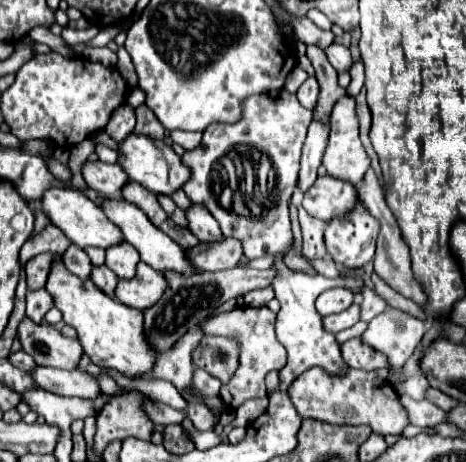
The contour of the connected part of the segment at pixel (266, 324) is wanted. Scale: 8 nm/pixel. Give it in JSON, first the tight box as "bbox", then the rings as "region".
{"bbox":[201,306,287,410],"region":[[[239,306],[231,312],[221,312],[221,314],[211,314],[201,330],[203,334],[209,336],[225,336],[233,338],[239,342],[239,367],[233,378],[226,385],[221,387],[221,400],[225,408],[237,410],[243,402],[253,400],[253,398],[265,398],[265,374],[269,370],[281,370],[287,362],[287,352],[283,344],[275,336],[275,312],[271,312],[267,306],[261,308],[251,308],[251,306]]]}

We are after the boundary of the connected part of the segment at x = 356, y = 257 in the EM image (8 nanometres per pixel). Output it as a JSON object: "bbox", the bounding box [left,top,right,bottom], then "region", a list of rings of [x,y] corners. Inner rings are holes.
{"bbox":[325,204,379,270],"region":[[[357,204],[353,212],[329,222],[325,230],[325,246],[337,264],[355,270],[373,260],[377,232],[379,222]]]}

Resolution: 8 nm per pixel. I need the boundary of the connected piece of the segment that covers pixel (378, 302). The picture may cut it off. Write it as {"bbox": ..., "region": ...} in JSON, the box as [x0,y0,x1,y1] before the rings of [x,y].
{"bbox":[359,288,387,322],"region":[[[365,288],[359,298],[359,308],[361,308],[361,320],[371,322],[371,318],[375,318],[377,314],[381,314],[387,308],[387,302],[383,298],[379,298],[375,290]]]}

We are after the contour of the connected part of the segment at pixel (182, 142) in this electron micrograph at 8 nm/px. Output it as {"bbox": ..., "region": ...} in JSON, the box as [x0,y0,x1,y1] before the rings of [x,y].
{"bbox":[171,130,201,150],"region":[[[175,130],[171,132],[171,140],[179,146],[183,146],[185,150],[195,148],[201,142],[201,132],[183,132],[183,130]]]}

